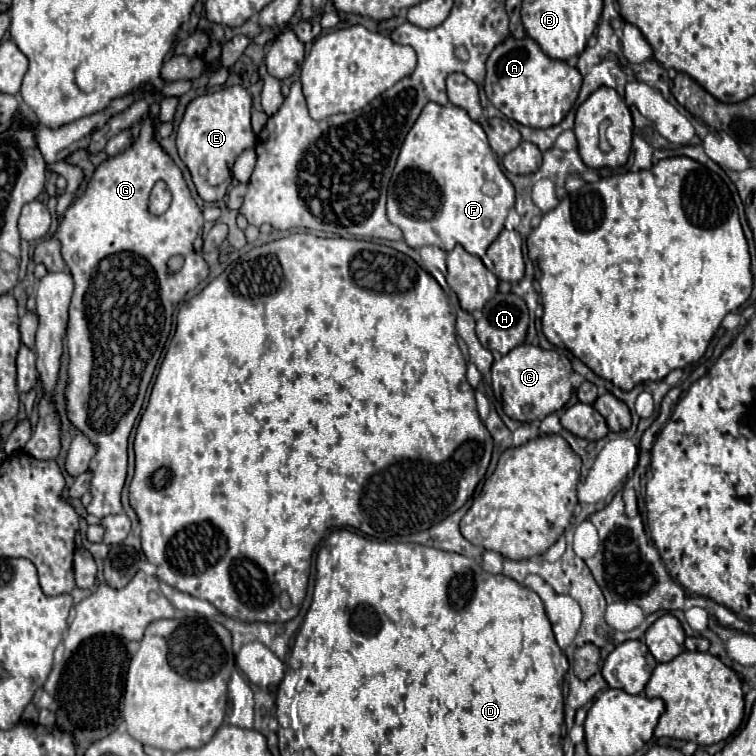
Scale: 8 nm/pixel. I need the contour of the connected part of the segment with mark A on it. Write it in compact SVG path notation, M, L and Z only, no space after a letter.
M509 37L505 43L495 47L487 59L487 77L485 93L489 101L507 117L525 127L547 129L559 125L569 109L575 105L581 89L581 75L575 67L569 67L565 61L555 61L547 57L541 47L525 37Z

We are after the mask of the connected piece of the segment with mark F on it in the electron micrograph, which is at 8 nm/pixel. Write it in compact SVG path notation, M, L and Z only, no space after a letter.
M427 103L403 141L387 189L387 217L393 225L397 225L403 231L405 243L413 249L435 245L443 251L451 251L459 243L465 247L467 253L483 257L487 247L501 233L507 211L513 207L513 203L513 185L501 171L497 155L491 151L483 127L475 123L469 117L469 113L457 105Z

